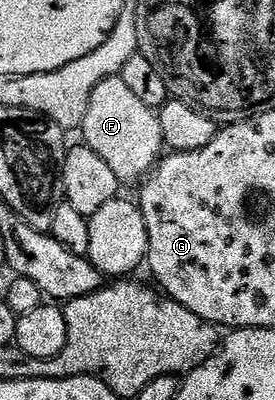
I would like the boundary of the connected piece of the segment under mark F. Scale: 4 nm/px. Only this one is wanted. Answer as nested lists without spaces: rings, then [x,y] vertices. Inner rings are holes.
[[[122,77],[108,78],[93,89],[93,97],[89,101],[89,109],[85,113],[85,121],[81,128],[82,142],[124,184],[138,184],[159,162],[165,151],[161,125],[156,108],[145,105],[133,92],[125,86]]]

